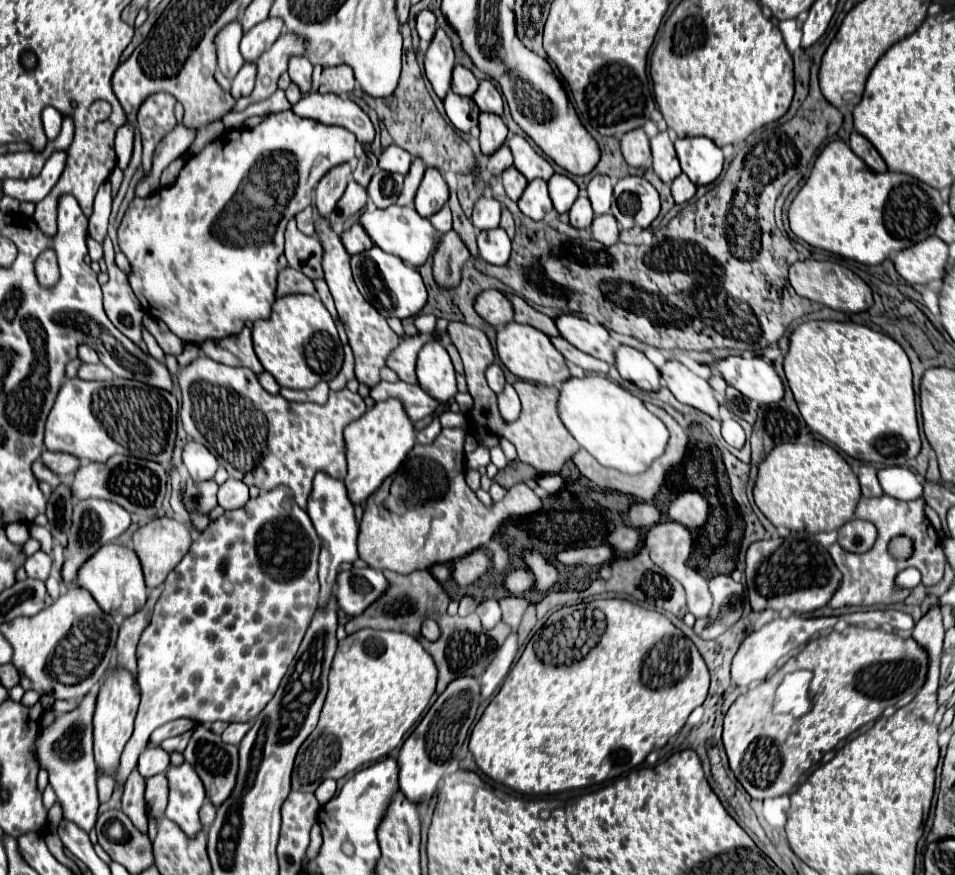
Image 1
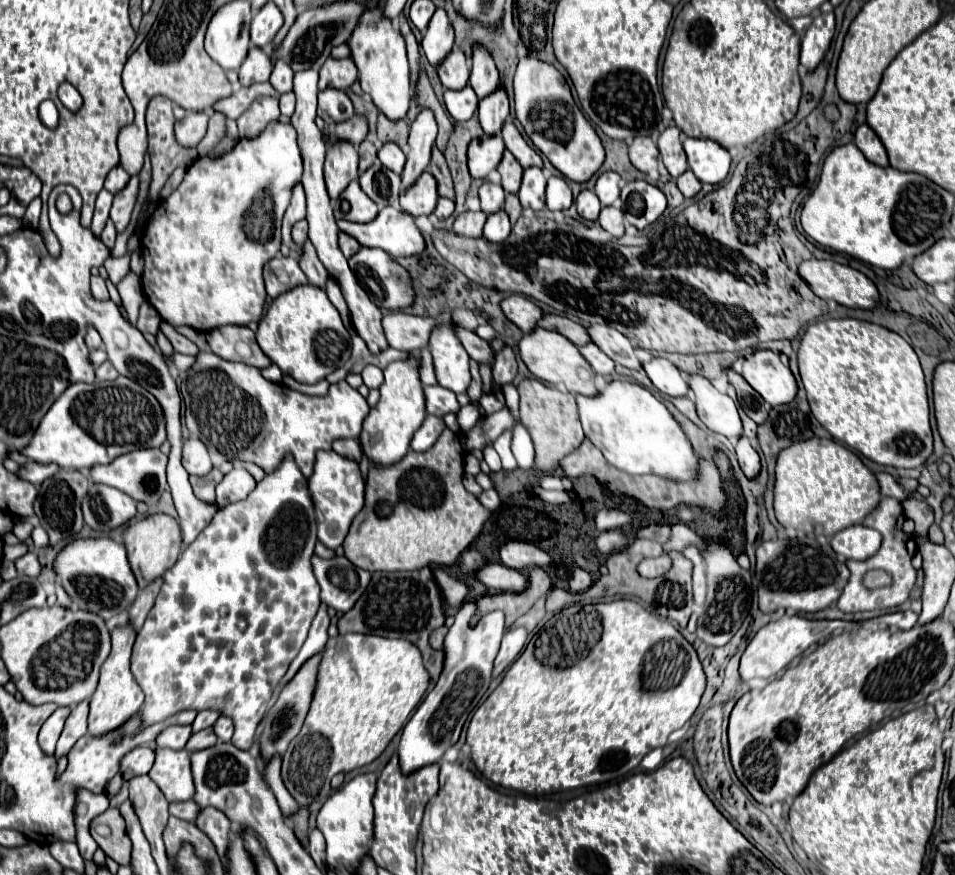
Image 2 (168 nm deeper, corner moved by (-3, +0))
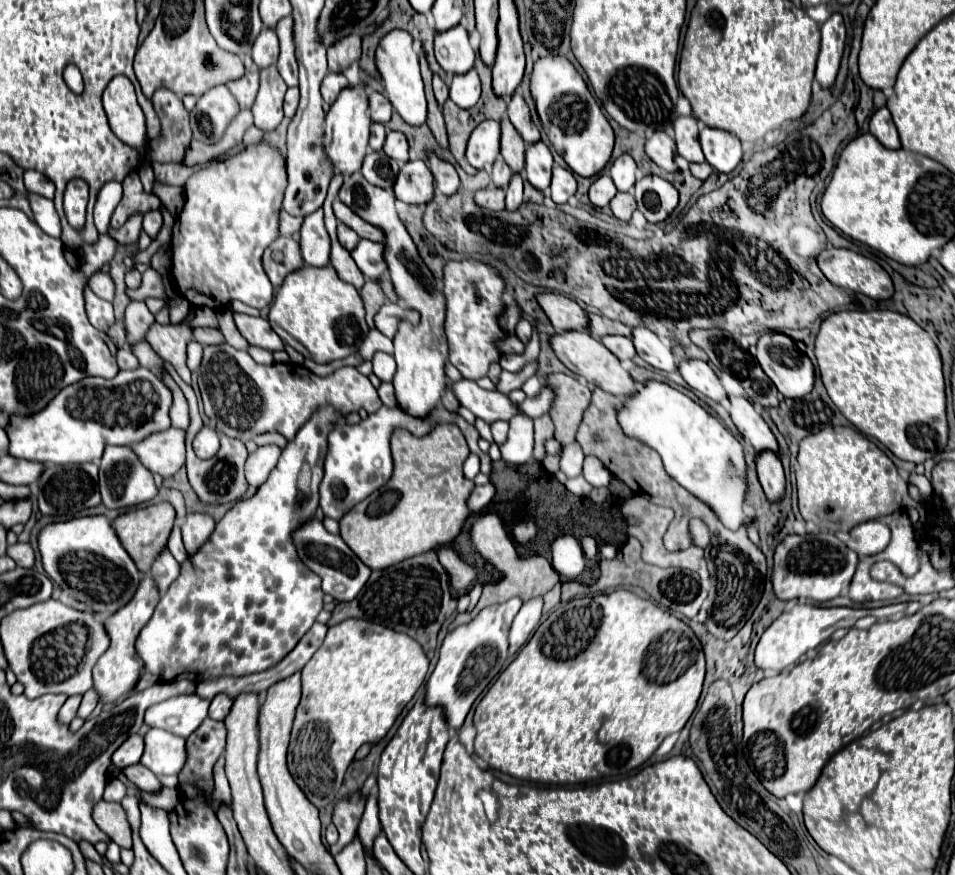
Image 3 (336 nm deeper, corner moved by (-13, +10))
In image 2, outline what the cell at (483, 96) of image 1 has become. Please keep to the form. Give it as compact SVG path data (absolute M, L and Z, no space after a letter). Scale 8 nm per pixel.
M474 44L470 86L474 88L478 98L484 98L486 94L492 94L498 84L500 84L500 74L494 64L494 58L482 44Z

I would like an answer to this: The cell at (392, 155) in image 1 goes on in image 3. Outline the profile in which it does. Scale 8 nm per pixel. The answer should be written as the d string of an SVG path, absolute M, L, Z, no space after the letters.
M388 132L386 136L386 144L384 144L384 152L398 160L398 162L408 162L410 156L408 156L408 140L402 132Z

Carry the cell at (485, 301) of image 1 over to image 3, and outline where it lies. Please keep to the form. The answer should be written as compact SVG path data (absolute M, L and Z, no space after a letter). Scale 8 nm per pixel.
M540 292L536 294L536 300L556 332L586 328L586 312L574 300L552 292Z

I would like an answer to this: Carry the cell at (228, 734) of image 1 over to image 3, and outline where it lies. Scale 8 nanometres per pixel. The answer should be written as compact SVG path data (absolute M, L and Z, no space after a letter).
M218 694L210 704L210 718L224 722L224 716L228 716L228 708L232 708L232 698L226 694Z

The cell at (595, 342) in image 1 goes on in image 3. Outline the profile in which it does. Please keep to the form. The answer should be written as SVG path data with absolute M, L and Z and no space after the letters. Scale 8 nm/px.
M634 328L632 330L632 344L636 348L636 354L648 362L650 366L664 370L664 372L674 372L676 370L676 358L668 346L664 346L654 332L648 328Z

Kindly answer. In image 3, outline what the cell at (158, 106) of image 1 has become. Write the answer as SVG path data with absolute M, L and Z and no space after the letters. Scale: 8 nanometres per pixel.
M158 88L152 104L160 118L162 132L150 142L150 158L156 162L182 162L192 140L188 112L182 100L172 90Z

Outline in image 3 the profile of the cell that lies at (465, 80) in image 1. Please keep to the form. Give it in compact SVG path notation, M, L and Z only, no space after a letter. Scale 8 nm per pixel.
M464 26L450 28L434 38L434 52L438 64L450 74L464 74L474 66L476 52L468 42Z

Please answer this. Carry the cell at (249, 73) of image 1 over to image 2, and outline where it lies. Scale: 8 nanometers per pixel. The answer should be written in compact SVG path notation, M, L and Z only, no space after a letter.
M252 46L248 50L246 60L242 62L238 74L240 74L240 84L250 86L254 82L268 82L272 72L272 60L270 54L264 48Z

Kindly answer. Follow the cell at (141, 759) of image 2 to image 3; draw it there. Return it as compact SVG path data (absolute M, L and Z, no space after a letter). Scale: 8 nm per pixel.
M134 734L114 752L112 764L122 770L122 768L128 768L128 766L140 762L142 754L144 754L144 738L140 734Z

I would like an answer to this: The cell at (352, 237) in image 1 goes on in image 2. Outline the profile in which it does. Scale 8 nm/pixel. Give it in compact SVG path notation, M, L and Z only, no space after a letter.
M338 234L338 246L340 246L340 250L342 250L342 254L346 256L346 258L350 258L354 252L358 252L360 250L360 246L358 246L358 242L354 242L354 238L350 238L348 234Z

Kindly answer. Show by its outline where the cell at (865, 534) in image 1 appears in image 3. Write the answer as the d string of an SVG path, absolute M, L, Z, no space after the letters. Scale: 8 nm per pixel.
M868 520L850 530L848 548L852 548L860 558L882 552L890 542L890 528L880 520Z

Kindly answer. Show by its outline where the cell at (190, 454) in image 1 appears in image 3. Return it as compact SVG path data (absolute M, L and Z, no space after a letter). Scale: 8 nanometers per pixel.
M204 426L194 438L194 452L196 452L196 456L198 458L212 458L212 456L216 456L218 448L220 448L218 434L210 426Z

